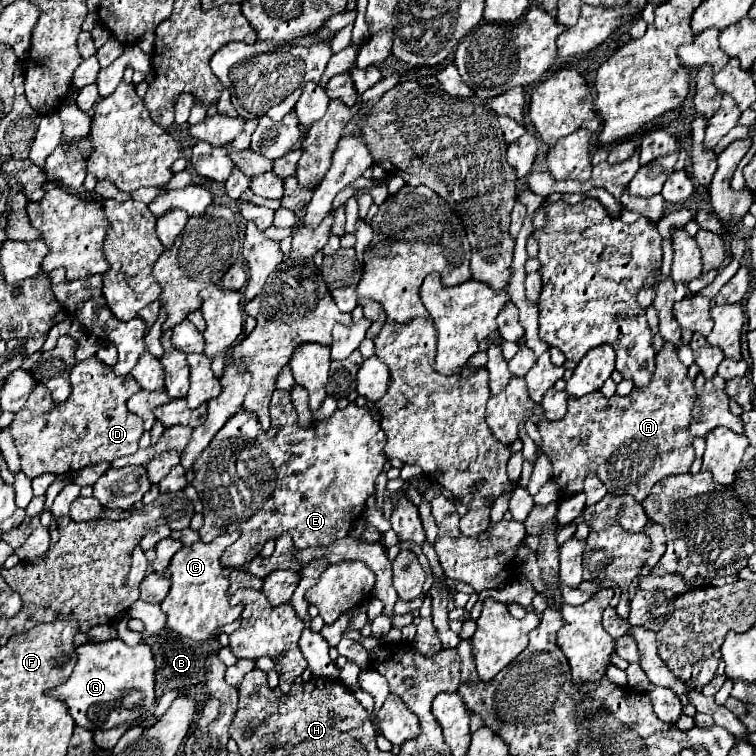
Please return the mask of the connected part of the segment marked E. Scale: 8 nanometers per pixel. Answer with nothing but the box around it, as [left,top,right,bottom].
[191,389,387,567]

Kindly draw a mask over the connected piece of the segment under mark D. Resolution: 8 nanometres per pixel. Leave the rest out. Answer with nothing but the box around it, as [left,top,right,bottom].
[9,357,143,479]

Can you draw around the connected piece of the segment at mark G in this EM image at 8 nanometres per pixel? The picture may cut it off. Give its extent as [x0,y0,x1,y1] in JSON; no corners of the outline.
[49,639,157,731]

